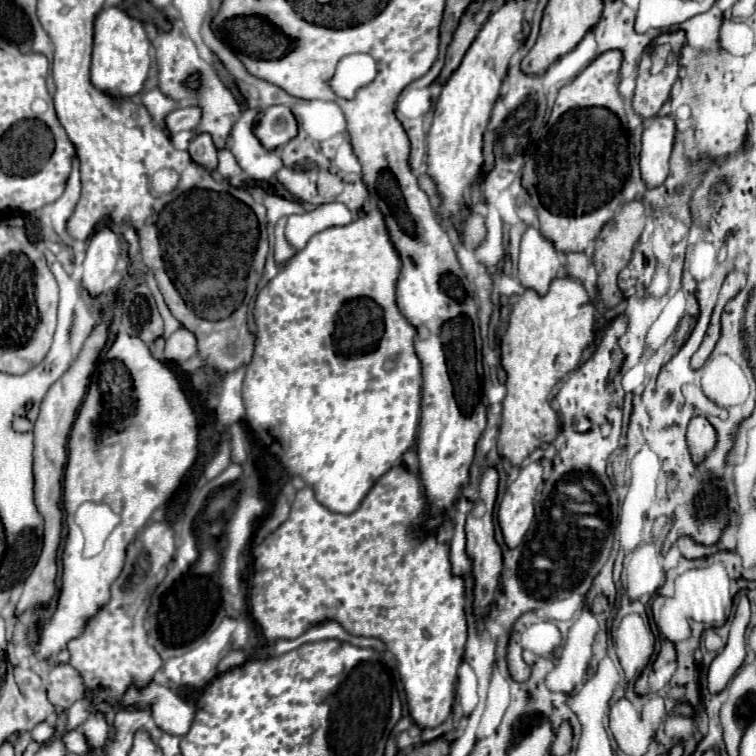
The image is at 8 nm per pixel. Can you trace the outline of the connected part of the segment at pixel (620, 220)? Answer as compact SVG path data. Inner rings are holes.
M630 200L622 206L620 212L616 212L616 216L604 226L604 230L600 232L598 240L596 240L596 248L594 248L594 266L596 266L596 272L598 272L598 290L600 290L600 296L606 304L606 308L612 308L616 306L624 294L622 290L616 286L616 278L618 278L618 272L630 262L632 258L632 248L634 244L638 242L642 230L644 230L644 224L646 224L646 210L644 210L644 204L640 200Z

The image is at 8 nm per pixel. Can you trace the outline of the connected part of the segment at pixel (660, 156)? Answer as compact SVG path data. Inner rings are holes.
M654 116L642 134L640 170L648 188L660 186L668 176L668 158L674 146L676 124L670 116Z

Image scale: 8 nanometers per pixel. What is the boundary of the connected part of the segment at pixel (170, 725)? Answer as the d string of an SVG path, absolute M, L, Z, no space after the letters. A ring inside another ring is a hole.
M150 682L142 690L130 688L126 696L122 696L122 704L136 704L138 708L150 704L156 726L174 736L184 736L194 720L194 706L156 682Z

